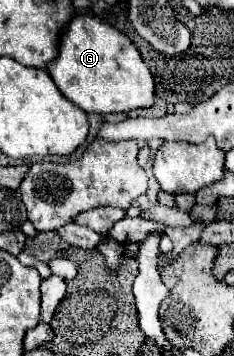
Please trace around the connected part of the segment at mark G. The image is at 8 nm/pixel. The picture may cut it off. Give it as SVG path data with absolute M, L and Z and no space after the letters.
M76 16L60 40L60 54L48 66L58 90L84 112L110 114L150 108L154 104L154 76L138 48L126 34L94 16Z

